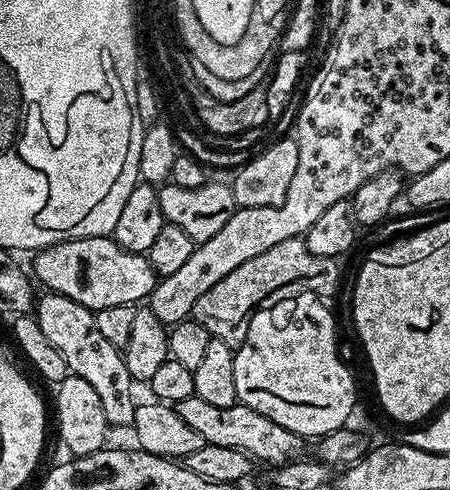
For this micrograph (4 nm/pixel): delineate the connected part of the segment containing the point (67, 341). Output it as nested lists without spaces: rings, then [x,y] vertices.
[[[44,293],[41,299],[39,296],[35,300],[34,318],[46,341],[62,353],[69,372],[82,377],[82,381],[90,381],[94,393],[98,393],[98,401],[102,401],[102,413],[106,415],[109,428],[131,428],[138,406],[137,400],[132,400],[134,381],[130,369],[126,369],[121,348],[110,345],[110,341],[102,337],[93,311],[86,305],[78,305],[78,301],[70,301],[70,297]]]

